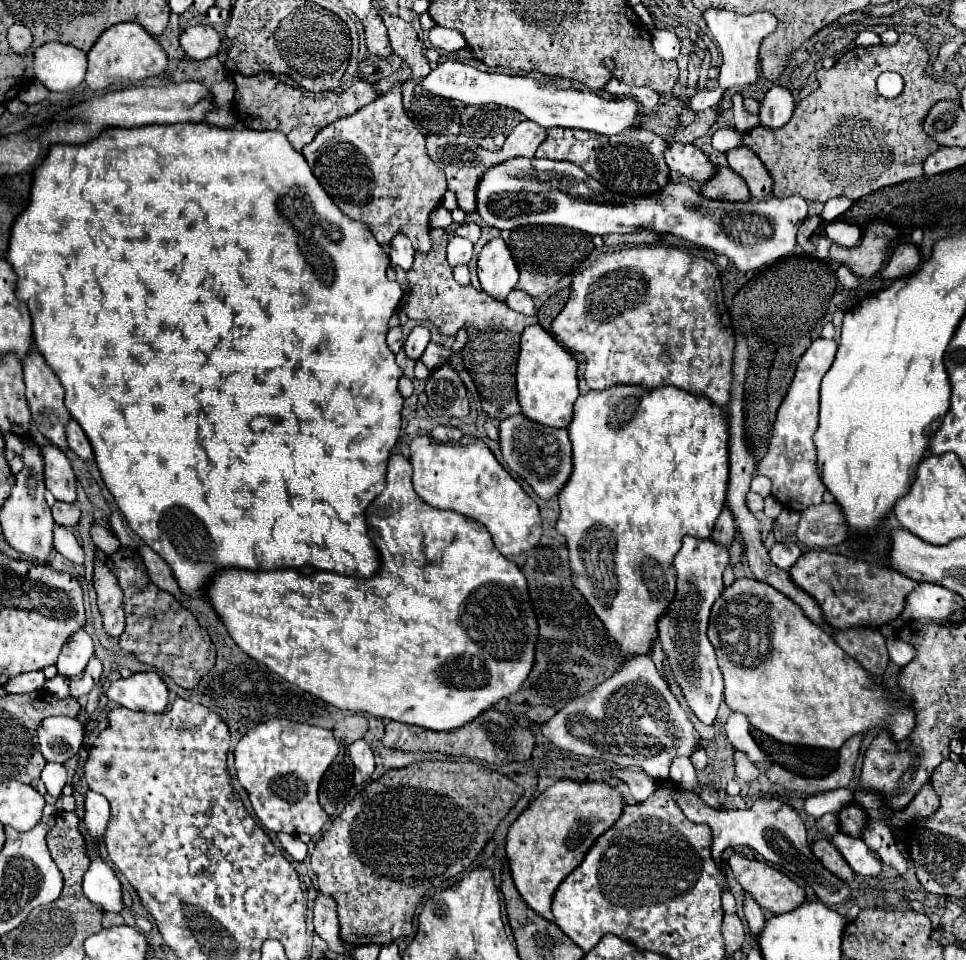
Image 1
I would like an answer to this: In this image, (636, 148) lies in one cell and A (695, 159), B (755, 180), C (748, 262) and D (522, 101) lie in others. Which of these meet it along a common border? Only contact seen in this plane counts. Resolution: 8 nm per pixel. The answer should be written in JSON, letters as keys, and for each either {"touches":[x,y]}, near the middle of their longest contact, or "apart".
{"A":{"touches":[665,161]},"B":"apart","C":{"touches":[599,181]},"D":{"touches":[591,131]}}

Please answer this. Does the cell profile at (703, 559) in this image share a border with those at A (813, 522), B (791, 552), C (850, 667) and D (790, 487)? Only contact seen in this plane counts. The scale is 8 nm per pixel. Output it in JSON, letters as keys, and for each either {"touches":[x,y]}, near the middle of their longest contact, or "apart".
{"A":"apart","B":"apart","C":{"touches":[712,644]},"D":"apart"}

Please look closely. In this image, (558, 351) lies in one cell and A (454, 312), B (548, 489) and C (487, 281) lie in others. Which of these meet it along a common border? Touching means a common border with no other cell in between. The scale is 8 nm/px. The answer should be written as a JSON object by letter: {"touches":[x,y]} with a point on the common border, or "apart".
{"A":{"touches":[516,366]},"B":{"touches":[541,423]},"C":"apart"}

